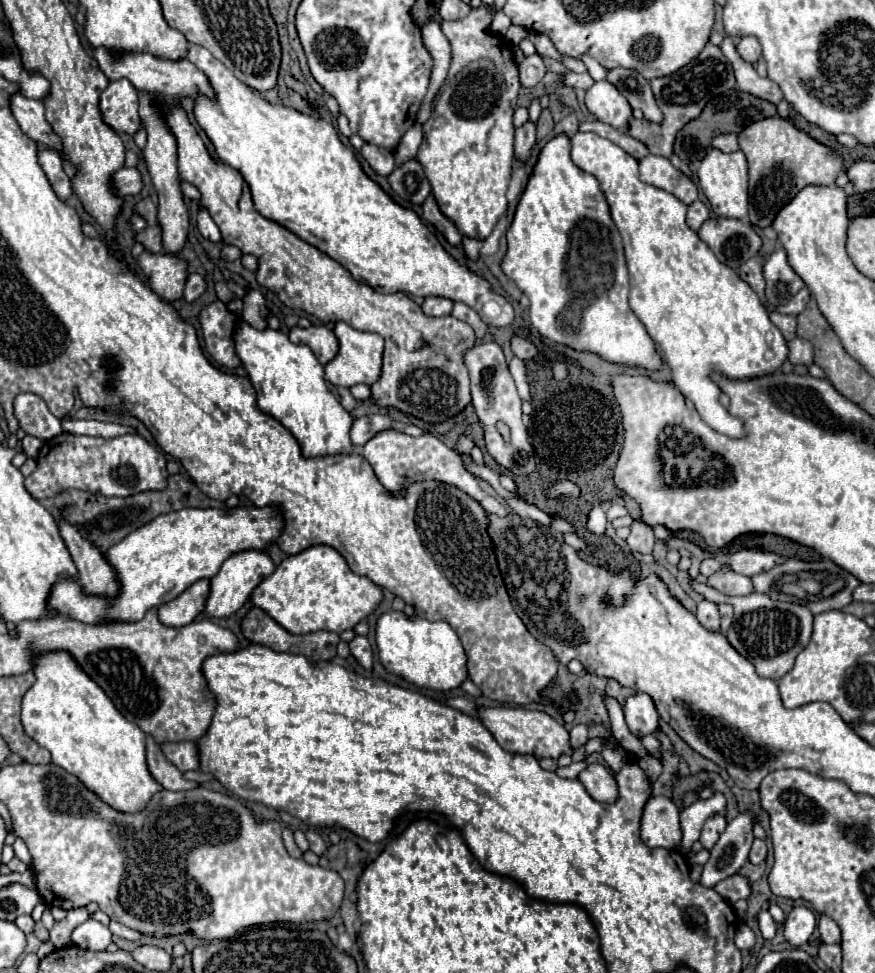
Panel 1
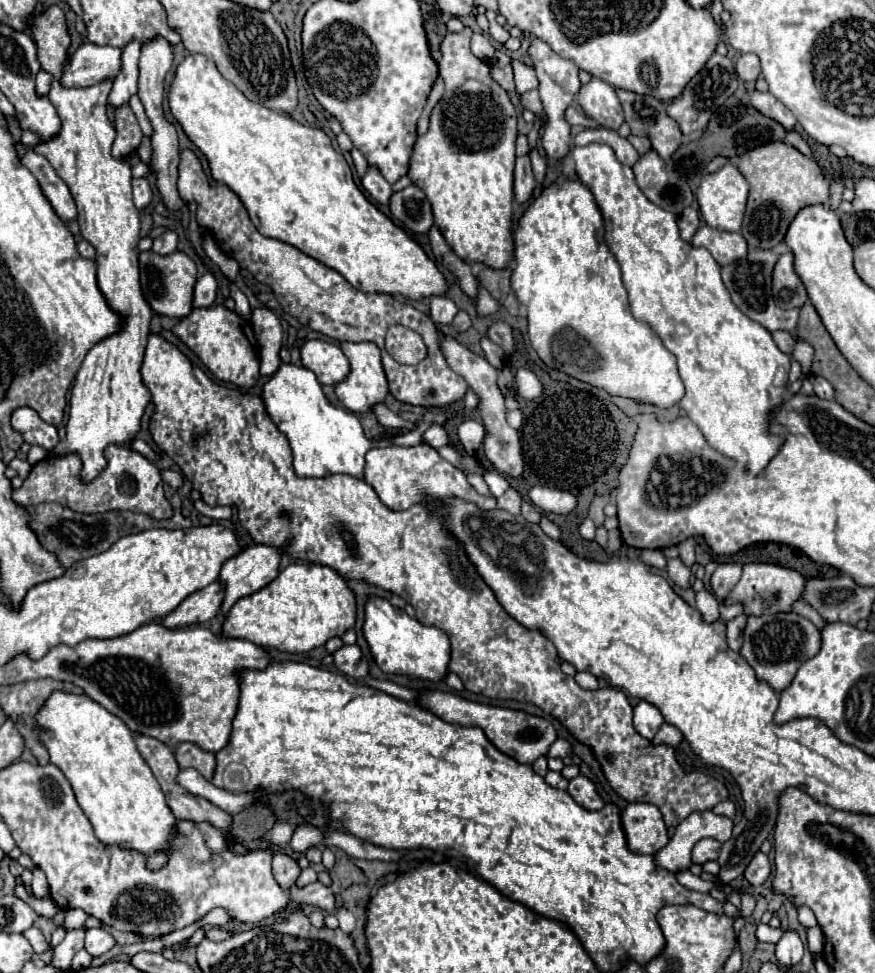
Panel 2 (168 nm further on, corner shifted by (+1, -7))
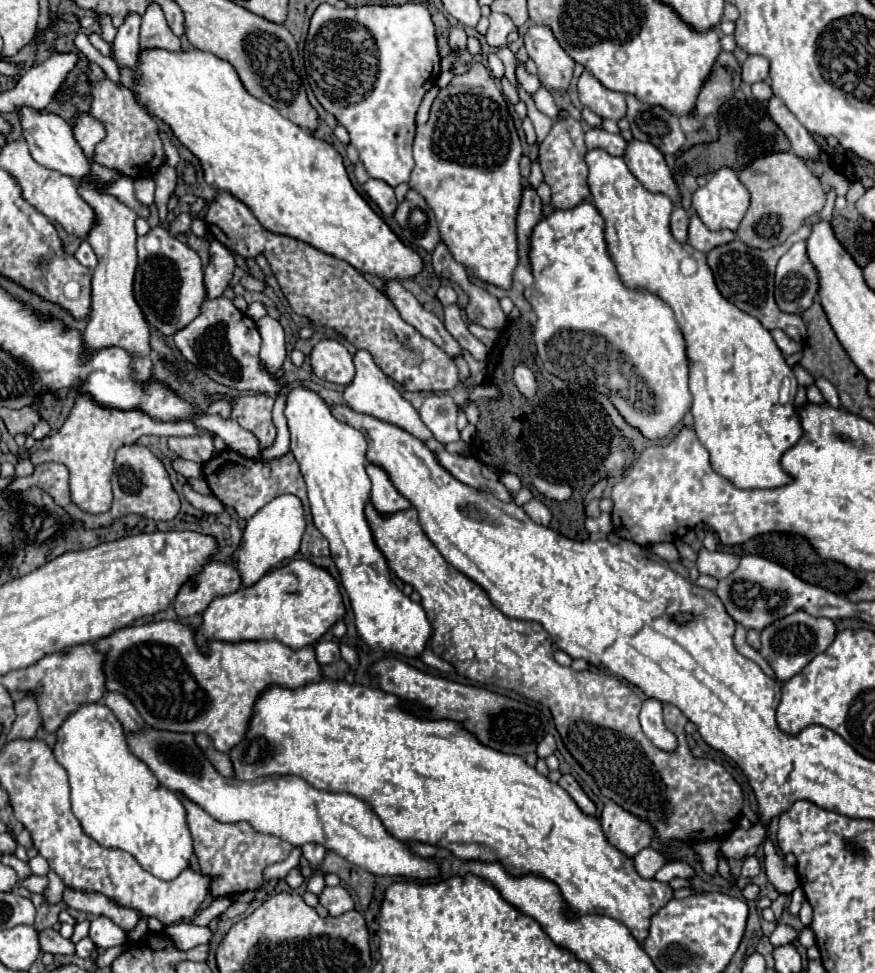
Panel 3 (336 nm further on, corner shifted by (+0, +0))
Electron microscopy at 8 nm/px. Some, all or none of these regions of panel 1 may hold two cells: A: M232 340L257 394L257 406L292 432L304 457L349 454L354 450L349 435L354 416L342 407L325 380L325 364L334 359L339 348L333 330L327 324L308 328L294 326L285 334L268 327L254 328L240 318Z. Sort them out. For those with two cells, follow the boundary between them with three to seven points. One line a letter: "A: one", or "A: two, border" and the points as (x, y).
A: two, border (287, 334), (287, 337), (294, 343), (306, 345), (324, 365)

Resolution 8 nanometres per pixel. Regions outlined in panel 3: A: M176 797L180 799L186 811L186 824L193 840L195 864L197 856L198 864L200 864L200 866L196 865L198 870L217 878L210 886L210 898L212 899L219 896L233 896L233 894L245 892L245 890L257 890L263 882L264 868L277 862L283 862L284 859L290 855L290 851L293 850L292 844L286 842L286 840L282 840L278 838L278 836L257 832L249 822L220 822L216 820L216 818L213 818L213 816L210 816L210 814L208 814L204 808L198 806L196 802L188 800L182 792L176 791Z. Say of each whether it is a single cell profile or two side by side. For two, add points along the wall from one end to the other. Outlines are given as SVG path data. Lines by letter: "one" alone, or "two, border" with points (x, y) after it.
A: one

